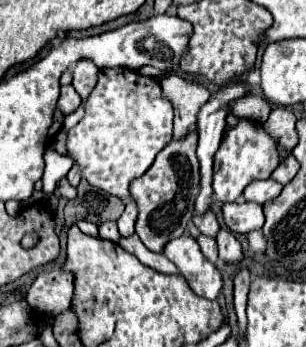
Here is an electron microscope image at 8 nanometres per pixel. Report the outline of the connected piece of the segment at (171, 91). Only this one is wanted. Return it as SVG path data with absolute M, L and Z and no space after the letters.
M172 73L160 81L164 97L174 107L174 141L184 139L196 125L196 117L200 109L210 99L210 93L206 87L190 83L182 79L180 75Z

